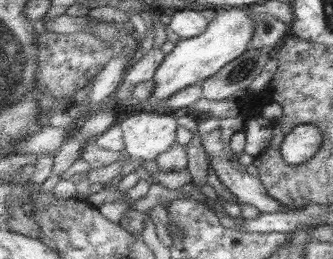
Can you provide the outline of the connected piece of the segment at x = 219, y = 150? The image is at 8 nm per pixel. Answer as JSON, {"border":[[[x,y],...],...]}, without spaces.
{"border":[[[241,113],[227,119],[217,119],[210,116],[208,119],[197,119],[197,129],[195,132],[198,133],[201,140],[201,147],[203,147],[206,155],[208,155],[208,166],[214,171],[217,179],[224,185],[225,189],[236,197],[236,201],[253,205],[260,213],[283,212],[287,210],[286,207],[279,205],[275,198],[266,194],[265,188],[261,185],[259,178],[247,173],[245,166],[237,162],[237,158],[233,156],[234,153],[229,147],[230,137],[236,131],[243,129],[247,120]]]}

